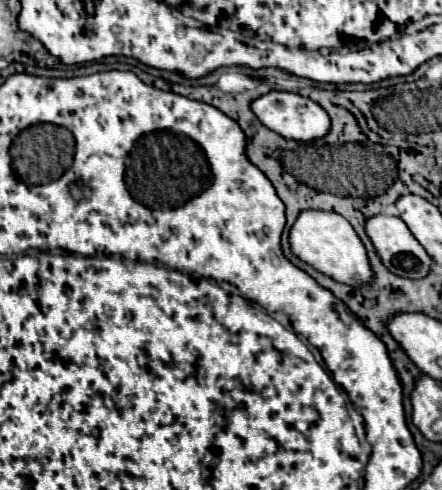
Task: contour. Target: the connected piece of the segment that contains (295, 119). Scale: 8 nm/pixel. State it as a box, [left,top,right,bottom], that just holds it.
[251,92,331,142]

